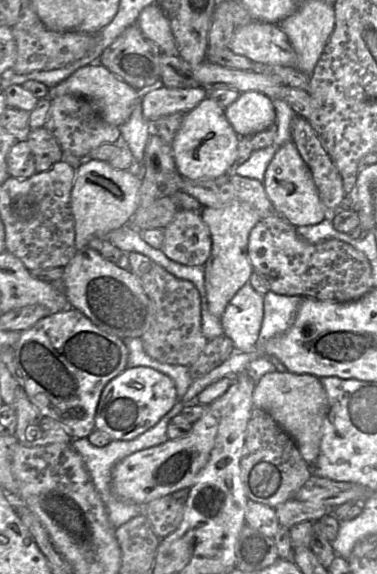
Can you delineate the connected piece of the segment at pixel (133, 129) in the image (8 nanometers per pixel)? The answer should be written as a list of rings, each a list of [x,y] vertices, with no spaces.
[[[140,100],[129,119],[120,126],[120,131],[121,140],[131,150],[135,161],[144,164],[145,149],[153,133],[153,124],[143,116]]]

